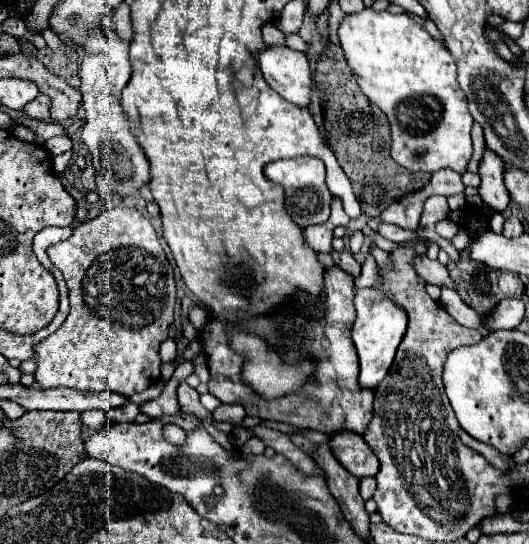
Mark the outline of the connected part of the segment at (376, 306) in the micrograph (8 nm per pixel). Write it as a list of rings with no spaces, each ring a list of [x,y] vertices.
[[[359,289],[355,295],[355,309],[357,309],[357,319],[353,323],[351,333],[353,333],[353,343],[357,347],[359,365],[361,365],[359,383],[367,389],[375,389],[387,375],[395,351],[407,331],[407,313],[403,311],[403,307],[383,297],[379,289]]]

